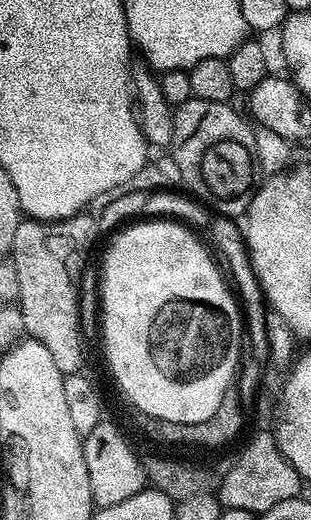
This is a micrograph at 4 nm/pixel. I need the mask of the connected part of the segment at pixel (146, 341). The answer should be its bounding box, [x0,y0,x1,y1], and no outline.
[101,219,243,423]

